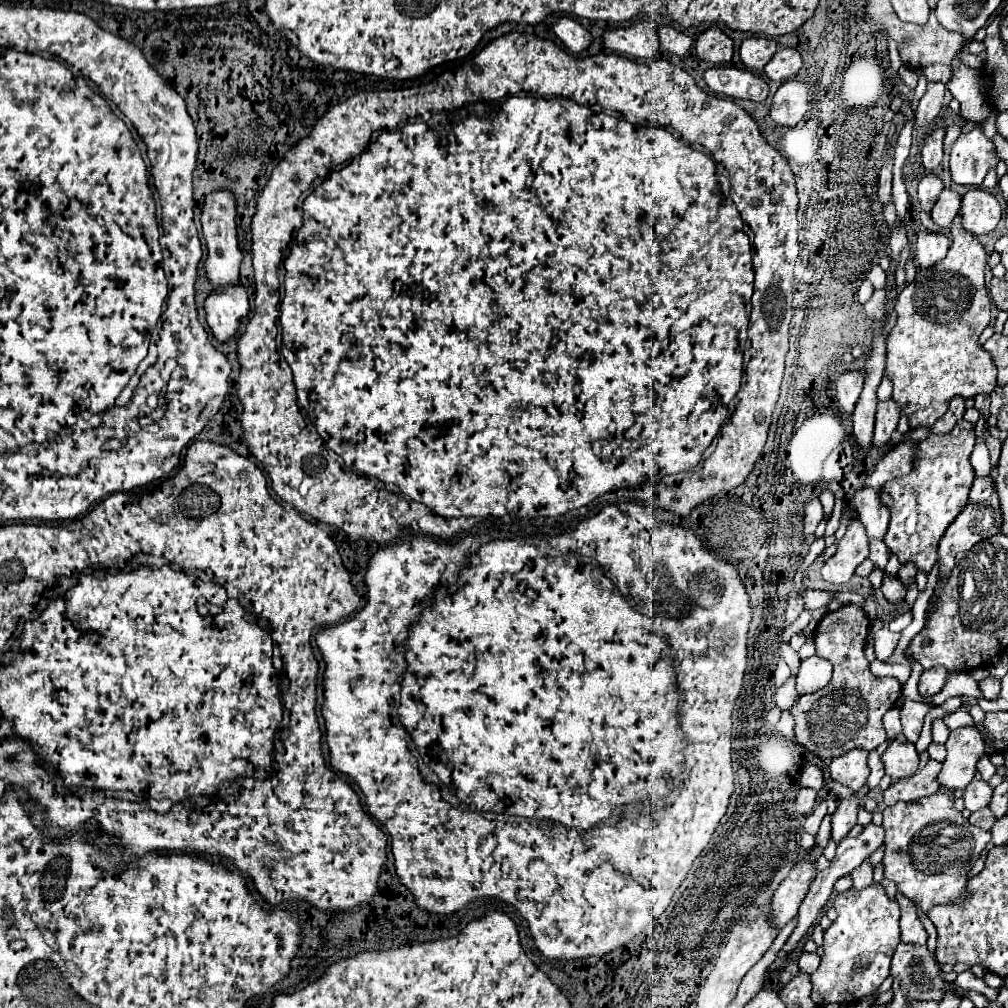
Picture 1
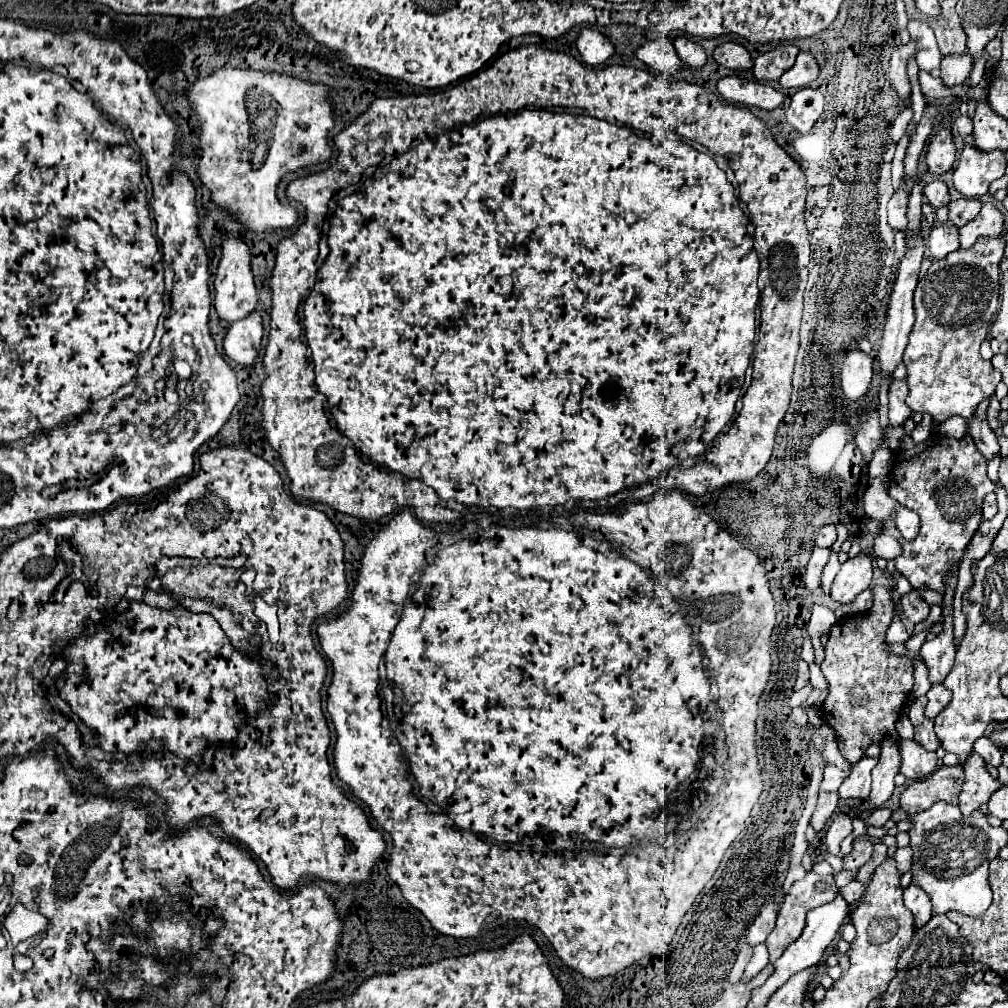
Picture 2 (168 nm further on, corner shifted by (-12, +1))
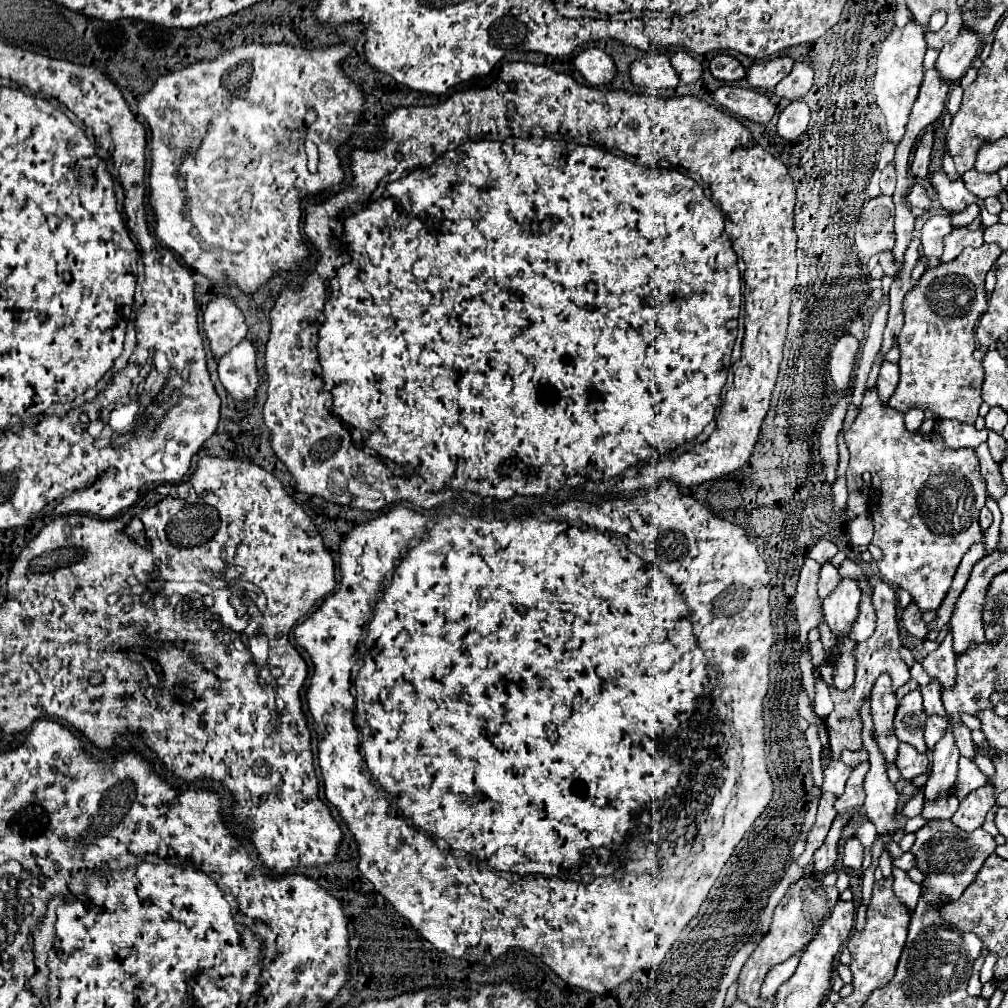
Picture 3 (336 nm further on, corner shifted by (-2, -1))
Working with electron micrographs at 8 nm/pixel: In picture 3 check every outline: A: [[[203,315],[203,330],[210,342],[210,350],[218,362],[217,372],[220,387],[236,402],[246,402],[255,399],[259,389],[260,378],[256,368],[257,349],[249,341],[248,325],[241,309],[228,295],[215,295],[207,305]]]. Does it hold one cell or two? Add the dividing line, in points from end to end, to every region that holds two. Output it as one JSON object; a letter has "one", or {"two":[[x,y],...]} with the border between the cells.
{"A":{"two":[[247,338],[234,345],[217,361]]}}

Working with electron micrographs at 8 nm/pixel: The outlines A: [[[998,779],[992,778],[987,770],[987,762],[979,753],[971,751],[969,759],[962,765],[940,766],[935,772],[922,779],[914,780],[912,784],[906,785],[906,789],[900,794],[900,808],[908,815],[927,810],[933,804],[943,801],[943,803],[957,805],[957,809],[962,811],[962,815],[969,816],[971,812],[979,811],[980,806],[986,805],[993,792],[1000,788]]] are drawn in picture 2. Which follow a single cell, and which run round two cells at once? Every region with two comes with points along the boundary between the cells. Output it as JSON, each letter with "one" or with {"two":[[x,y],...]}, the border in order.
{"A":{"two":[[961,765],[963,780],[957,804]]}}

